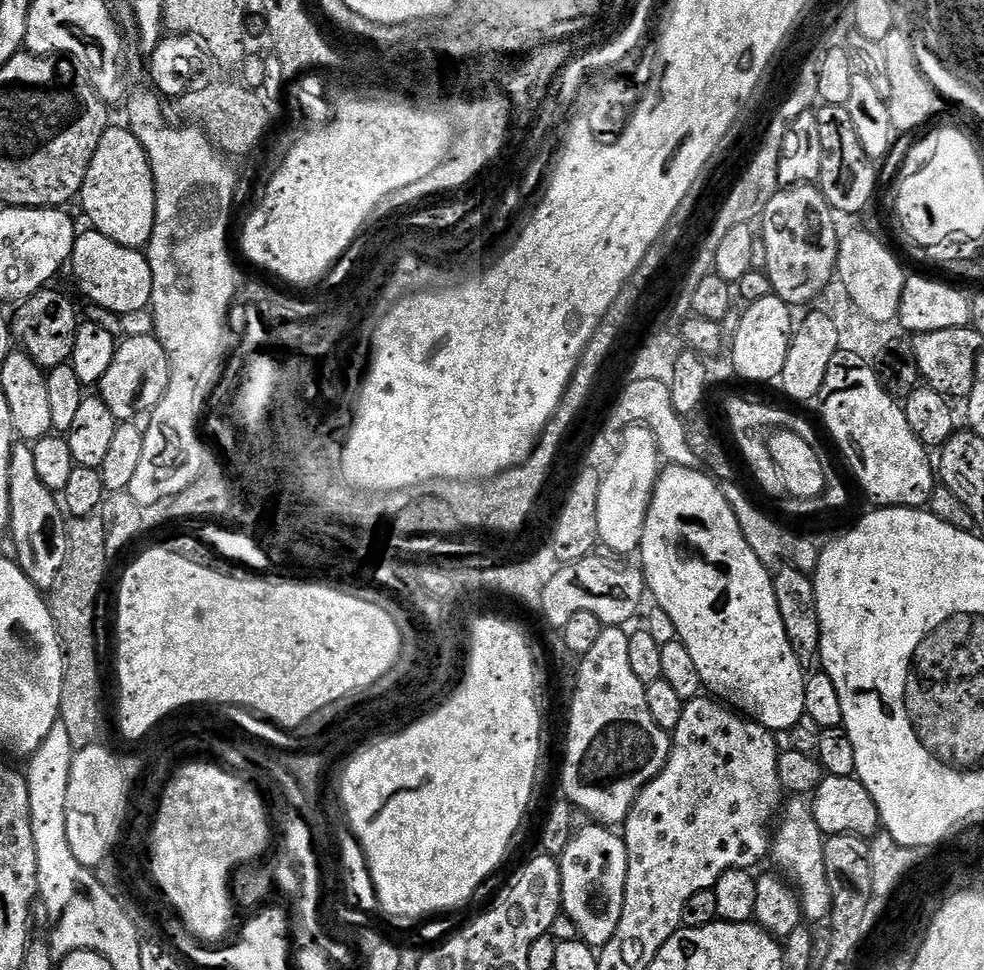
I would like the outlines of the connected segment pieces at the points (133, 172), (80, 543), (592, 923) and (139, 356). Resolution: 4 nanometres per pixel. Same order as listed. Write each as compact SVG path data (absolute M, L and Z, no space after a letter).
M109 126L102 134L102 142L98 142L98 150L94 150L90 170L86 170L84 184L80 187L78 204L84 207L92 223L89 225L106 234L110 242L127 248L147 249L154 234L156 187L146 150L131 128Z
M100 515L95 516L78 516L67 521L68 525L68 553L66 554L66 562L64 569L60 575L60 581L56 587L51 589L50 592L50 607L52 610L52 617L54 618L54 626L56 633L60 639L60 645L64 651L64 677L62 678L62 702L60 703L60 719L59 723L66 726L66 731L70 733L70 742L73 749L79 750L97 743L100 732L100 656L96 653L96 603L100 600L100 587L104 584L104 575L108 572L108 560L110 554L106 550L106 526L104 525L103 518Z
M593 823L588 829L573 835L560 857L562 874L562 912L577 926L579 939L597 950L604 947L618 922L622 922L622 904L626 902L626 870L628 855L623 835L616 836L611 827Z
M155 335L146 338L124 338L116 345L114 362L100 380L98 395L110 406L118 422L130 422L138 414L151 413L168 388L168 355Z

